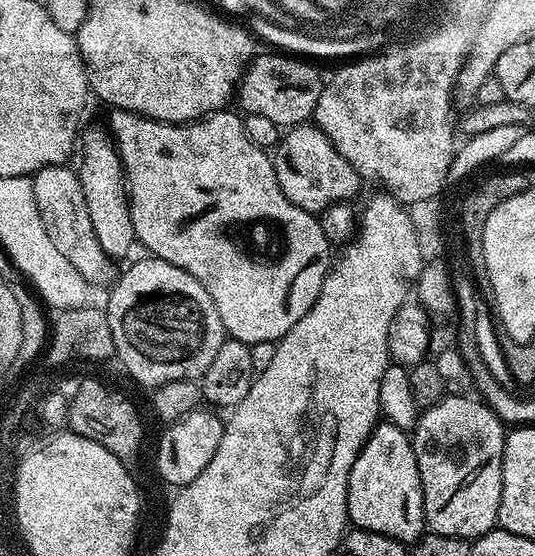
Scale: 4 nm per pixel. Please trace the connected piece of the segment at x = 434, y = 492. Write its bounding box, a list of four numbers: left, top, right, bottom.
[411,395,505,539]

